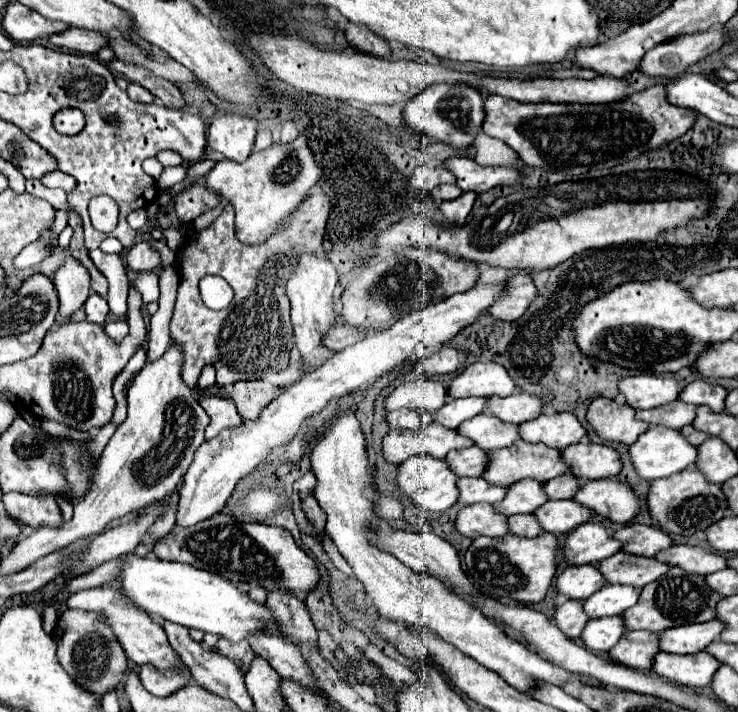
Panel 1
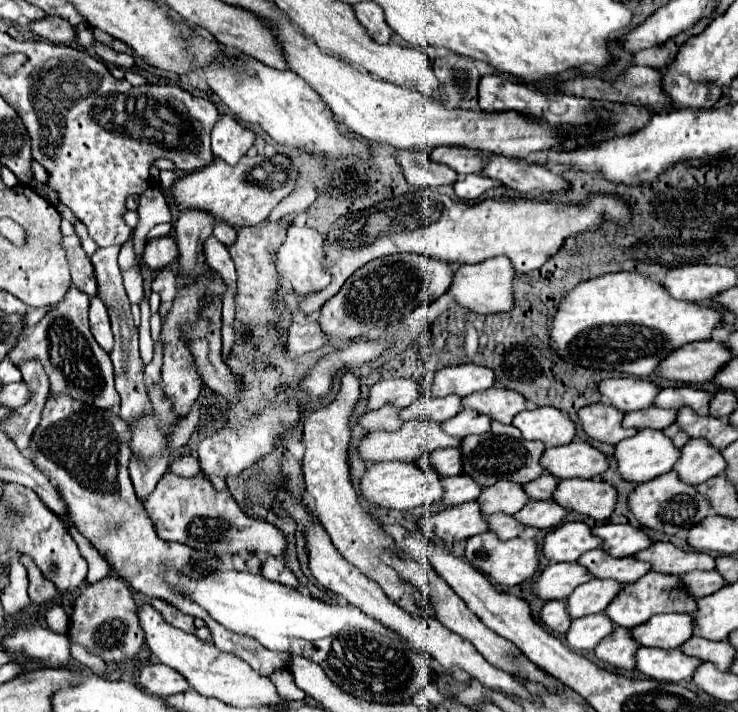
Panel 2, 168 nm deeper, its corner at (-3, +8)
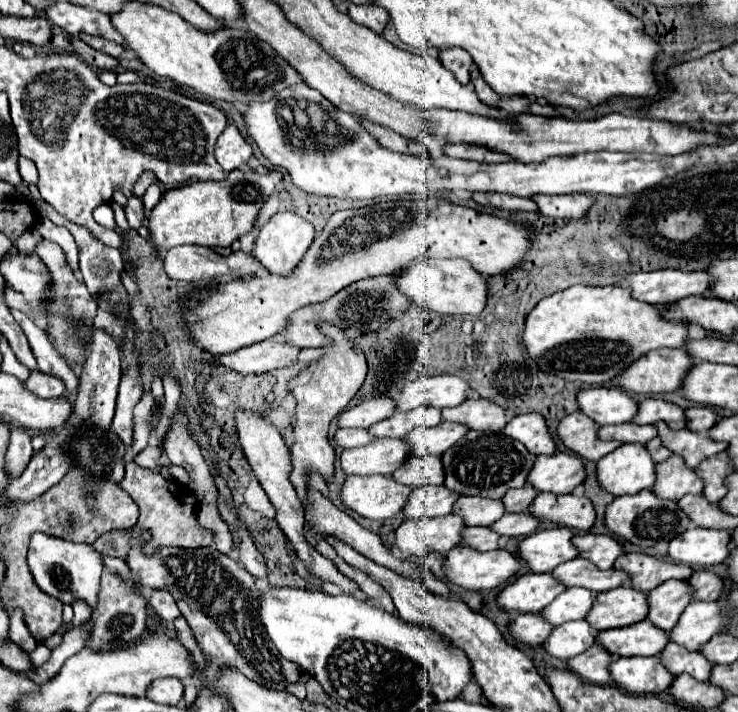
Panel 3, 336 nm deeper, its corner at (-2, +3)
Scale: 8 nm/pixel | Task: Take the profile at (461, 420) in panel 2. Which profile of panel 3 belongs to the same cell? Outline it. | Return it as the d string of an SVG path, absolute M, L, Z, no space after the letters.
M443 421L431 429L415 429L403 437L403 441L411 447L413 457L441 455L449 445L457 443L467 433L467 427L459 423Z

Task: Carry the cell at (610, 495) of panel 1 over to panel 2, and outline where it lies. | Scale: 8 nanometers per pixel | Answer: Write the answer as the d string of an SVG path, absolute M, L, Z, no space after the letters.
M602 478L562 480L554 492L554 500L558 504L594 520L608 520L616 508L616 498L616 488Z

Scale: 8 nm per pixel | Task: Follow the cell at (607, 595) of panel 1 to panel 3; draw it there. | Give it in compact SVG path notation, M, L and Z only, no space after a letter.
M583 587L565 589L565 593L561 593L561 597L557 597L557 601L551 601L541 611L541 617L555 627L565 621L585 619L587 611L593 605L593 599L595 599L595 593L589 589L583 589Z

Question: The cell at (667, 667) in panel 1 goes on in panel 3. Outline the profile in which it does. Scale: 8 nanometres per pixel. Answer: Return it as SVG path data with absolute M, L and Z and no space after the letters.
M617 657L611 661L611 681L629 695L655 695L671 685L673 675L661 665L659 657Z

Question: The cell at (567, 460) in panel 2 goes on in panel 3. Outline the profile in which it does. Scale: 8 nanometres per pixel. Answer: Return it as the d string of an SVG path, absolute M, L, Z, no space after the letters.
M555 453L539 455L529 471L529 485L537 491L549 491L555 495L571 493L573 487L585 481L585 467L577 455Z

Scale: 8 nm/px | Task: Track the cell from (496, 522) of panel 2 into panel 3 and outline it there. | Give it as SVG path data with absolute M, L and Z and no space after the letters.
M465 527L461 531L461 545L469 545L477 551L493 551L499 547L499 535L489 527Z

